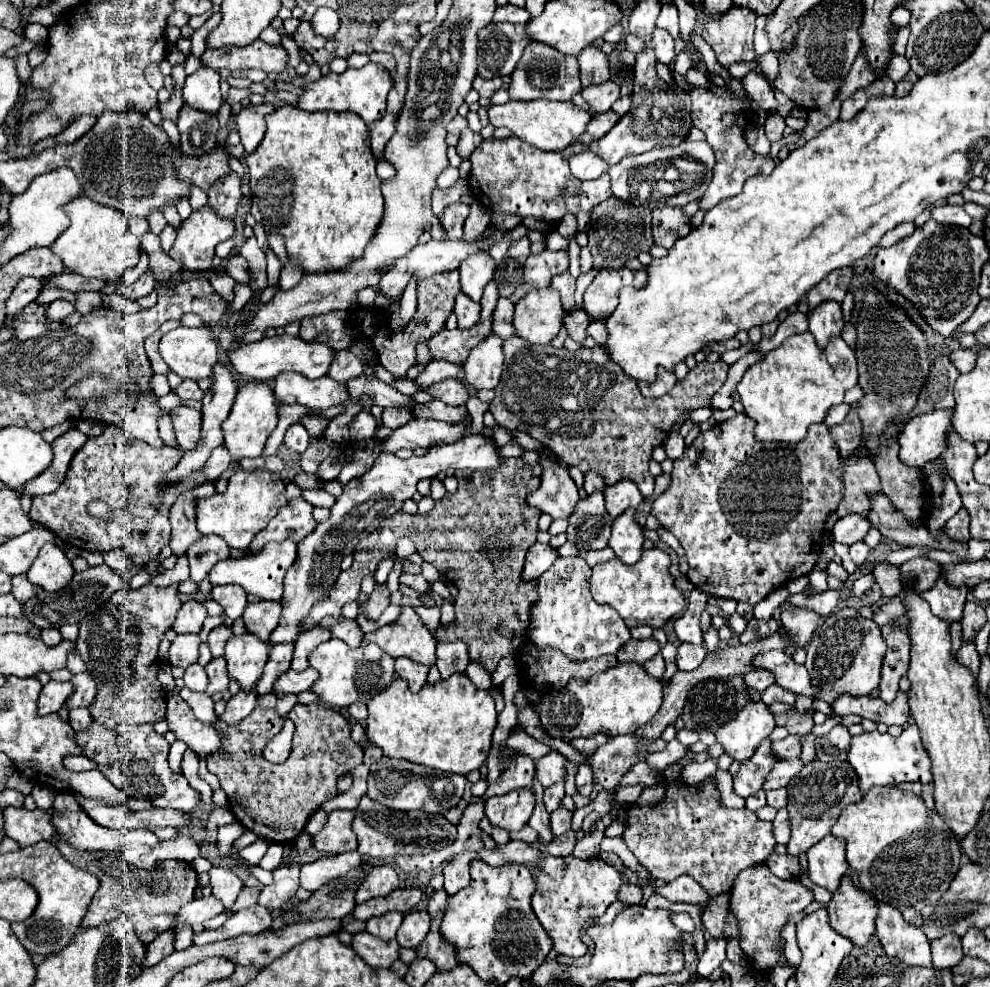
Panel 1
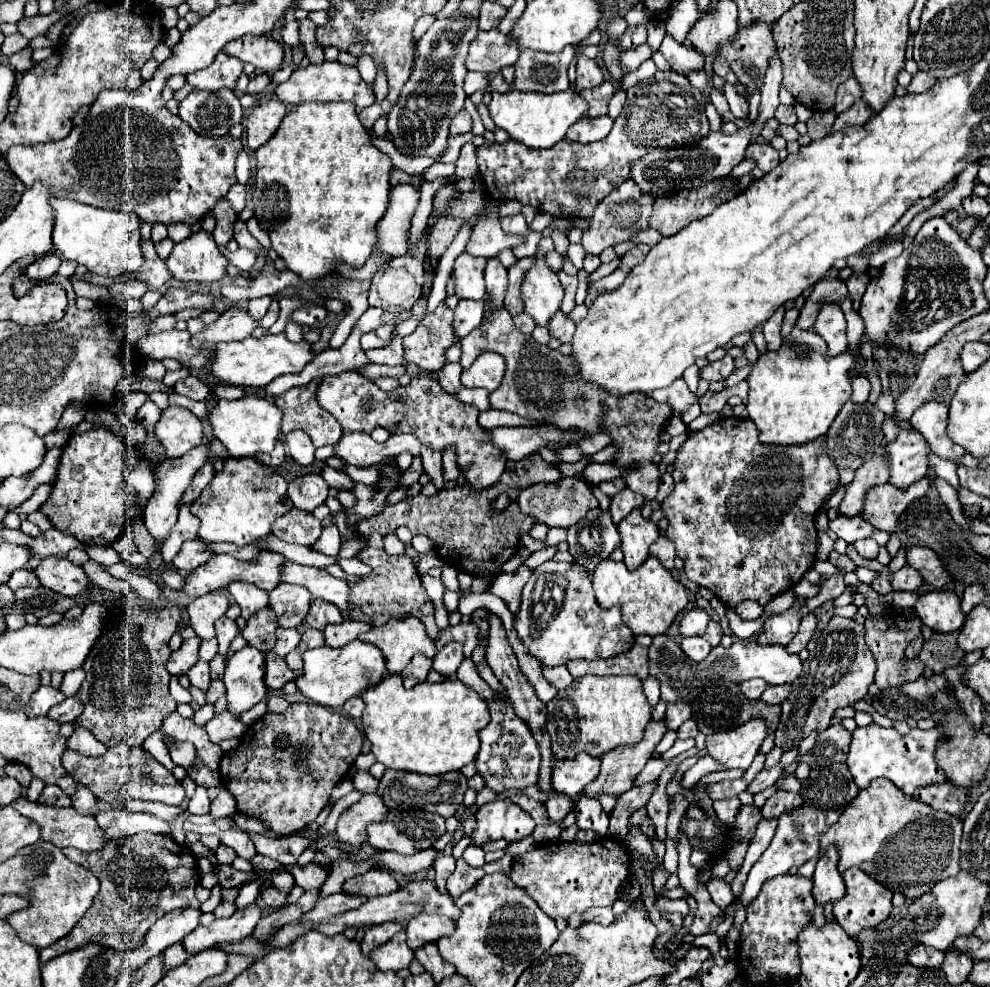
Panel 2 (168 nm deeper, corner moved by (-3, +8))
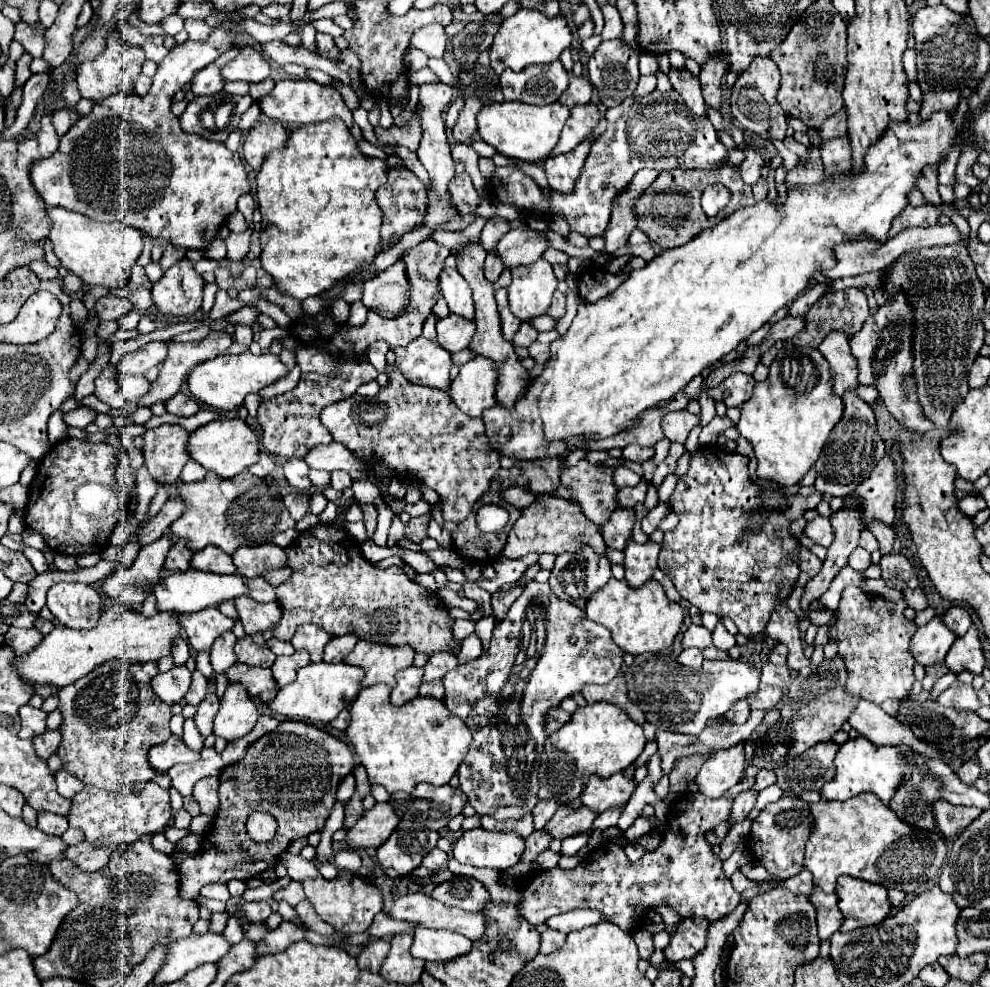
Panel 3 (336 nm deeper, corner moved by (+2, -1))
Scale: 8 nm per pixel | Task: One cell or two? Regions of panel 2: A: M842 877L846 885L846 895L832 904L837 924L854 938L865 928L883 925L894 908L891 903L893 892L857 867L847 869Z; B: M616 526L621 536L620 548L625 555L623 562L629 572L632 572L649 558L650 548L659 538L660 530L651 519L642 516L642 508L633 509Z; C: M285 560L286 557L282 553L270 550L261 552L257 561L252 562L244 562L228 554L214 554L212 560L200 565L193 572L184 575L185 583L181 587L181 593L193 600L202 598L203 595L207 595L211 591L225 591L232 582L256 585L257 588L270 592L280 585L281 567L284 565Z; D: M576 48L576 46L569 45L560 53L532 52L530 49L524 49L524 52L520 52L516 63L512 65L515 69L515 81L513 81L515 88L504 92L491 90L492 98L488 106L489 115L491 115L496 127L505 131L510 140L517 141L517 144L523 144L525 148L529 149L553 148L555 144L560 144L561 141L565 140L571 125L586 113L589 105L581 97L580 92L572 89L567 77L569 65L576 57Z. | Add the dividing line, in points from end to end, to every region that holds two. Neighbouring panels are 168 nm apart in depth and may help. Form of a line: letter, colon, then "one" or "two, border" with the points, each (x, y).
A: one
B: one
C: one
D: two, border (571, 88), (550, 93), (514, 89)

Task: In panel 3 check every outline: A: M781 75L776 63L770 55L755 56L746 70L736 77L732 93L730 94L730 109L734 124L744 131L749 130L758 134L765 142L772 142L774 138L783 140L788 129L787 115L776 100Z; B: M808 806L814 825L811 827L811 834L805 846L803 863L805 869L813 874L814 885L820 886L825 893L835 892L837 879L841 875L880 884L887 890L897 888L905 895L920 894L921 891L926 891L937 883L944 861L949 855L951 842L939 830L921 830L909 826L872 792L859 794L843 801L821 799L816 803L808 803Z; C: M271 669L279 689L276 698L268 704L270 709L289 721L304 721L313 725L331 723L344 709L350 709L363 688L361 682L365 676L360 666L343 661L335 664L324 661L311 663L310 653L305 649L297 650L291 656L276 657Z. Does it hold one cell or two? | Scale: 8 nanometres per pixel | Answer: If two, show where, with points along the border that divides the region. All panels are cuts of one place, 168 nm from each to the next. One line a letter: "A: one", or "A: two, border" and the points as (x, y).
A: one
B: one
C: two, border (311, 663), (300, 667), (296, 671), (295, 678), (279, 688)

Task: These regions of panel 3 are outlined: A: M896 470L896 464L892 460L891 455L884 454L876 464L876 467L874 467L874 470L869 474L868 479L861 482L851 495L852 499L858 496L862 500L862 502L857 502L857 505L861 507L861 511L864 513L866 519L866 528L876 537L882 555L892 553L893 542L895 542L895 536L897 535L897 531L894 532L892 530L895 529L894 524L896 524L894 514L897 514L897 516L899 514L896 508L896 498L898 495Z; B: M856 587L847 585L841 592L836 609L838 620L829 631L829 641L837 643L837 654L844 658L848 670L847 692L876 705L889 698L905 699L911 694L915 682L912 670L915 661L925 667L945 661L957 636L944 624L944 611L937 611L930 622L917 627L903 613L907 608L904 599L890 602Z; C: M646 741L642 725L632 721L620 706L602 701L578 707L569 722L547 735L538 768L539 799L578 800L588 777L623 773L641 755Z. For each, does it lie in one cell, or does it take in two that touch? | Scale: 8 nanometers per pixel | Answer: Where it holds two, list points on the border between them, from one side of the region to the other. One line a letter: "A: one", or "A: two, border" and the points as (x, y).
A: two, border (866, 520), (876, 518), (893, 525)
B: two, border (917, 627), (909, 641), (910, 651), (915, 660)
C: one

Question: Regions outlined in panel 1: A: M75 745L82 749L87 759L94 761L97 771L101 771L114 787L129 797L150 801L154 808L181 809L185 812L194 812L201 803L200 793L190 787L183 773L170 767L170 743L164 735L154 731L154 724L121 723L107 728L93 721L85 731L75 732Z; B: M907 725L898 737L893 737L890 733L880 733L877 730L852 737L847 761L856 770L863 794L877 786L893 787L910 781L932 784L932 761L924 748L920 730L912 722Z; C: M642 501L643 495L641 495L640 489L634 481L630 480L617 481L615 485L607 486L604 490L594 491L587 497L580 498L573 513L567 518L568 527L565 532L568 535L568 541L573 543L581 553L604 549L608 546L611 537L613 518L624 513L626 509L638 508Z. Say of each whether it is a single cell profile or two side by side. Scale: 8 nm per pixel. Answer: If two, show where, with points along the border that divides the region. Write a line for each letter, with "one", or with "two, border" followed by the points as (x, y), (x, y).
A: one
B: one
C: two, border (603, 490), (604, 506), (612, 518)

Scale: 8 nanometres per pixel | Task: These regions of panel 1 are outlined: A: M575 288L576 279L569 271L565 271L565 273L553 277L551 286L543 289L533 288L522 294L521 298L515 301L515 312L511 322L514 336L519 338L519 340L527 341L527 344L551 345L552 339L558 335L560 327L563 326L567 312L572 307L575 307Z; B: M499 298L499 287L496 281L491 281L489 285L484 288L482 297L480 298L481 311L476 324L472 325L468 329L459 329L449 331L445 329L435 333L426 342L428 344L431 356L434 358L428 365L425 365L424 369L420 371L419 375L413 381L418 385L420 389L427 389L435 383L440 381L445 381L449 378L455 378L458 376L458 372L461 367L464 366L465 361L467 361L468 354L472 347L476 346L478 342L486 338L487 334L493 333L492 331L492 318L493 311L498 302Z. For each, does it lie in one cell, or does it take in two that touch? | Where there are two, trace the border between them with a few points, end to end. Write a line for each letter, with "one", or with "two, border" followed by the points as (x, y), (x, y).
A: two, border (550, 286), (557, 292), (561, 306), (567, 311)
B: two, border (434, 359), (442, 358), (461, 366)

